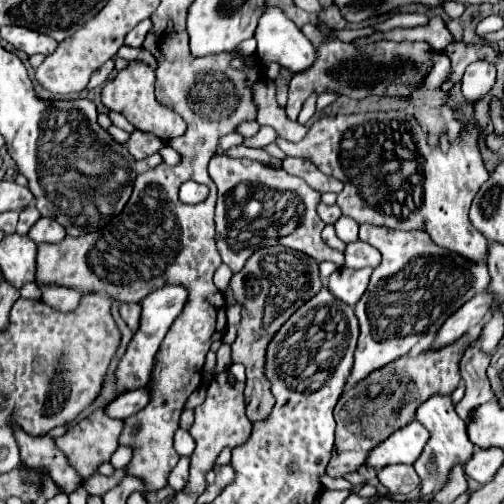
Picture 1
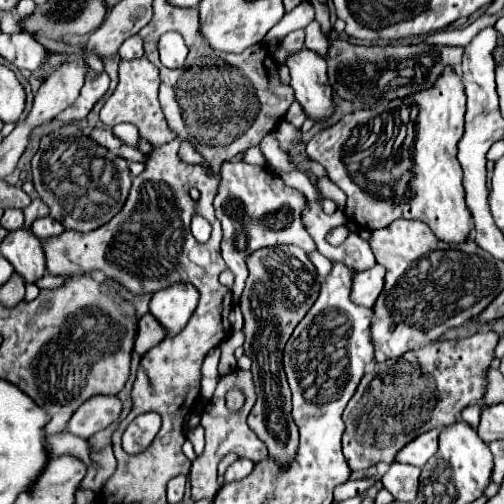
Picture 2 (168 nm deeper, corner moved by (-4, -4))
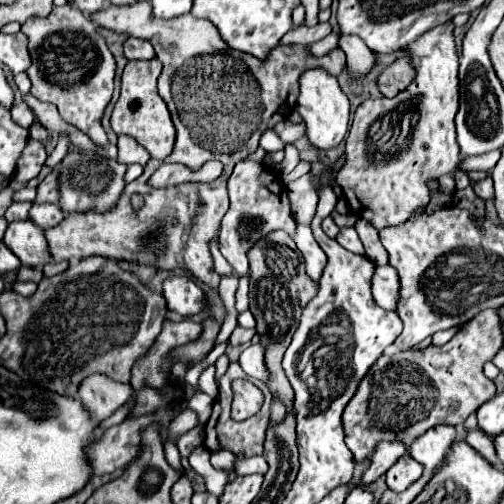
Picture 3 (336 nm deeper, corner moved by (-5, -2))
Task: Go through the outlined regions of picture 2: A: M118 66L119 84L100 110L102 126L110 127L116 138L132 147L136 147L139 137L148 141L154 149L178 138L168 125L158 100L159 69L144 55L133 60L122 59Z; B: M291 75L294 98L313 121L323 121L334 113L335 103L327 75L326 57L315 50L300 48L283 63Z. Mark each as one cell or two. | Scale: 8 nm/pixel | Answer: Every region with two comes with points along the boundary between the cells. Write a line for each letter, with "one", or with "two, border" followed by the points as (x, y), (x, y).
A: two, border (111, 128), (116, 123), (129, 122), (136, 128), (140, 136)
B: one

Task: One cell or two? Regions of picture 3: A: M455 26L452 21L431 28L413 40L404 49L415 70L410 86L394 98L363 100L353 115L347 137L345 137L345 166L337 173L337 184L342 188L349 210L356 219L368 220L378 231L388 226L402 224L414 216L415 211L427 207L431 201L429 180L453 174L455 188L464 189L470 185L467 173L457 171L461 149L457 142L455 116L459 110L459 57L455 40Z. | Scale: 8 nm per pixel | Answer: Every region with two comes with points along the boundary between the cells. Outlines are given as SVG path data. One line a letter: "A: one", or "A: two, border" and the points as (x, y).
A: one

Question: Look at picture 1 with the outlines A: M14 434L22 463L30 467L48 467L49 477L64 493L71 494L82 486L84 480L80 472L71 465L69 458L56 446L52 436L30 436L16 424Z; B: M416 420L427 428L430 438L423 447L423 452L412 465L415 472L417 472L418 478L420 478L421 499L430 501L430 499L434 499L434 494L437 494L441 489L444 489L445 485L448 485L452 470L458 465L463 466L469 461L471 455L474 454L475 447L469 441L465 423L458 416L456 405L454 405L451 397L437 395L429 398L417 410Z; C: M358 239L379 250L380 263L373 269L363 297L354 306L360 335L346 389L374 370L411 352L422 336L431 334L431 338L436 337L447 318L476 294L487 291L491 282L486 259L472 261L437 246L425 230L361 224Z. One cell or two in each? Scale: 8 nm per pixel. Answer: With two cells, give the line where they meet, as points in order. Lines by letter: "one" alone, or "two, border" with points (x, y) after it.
A: one
B: one
C: one

